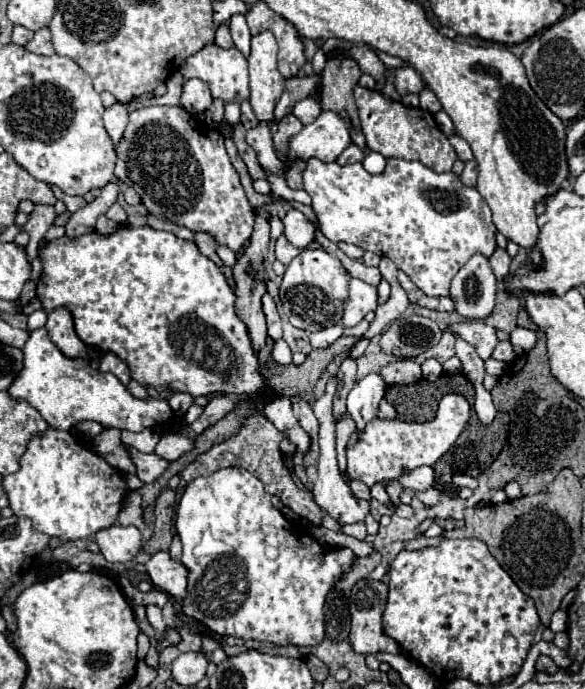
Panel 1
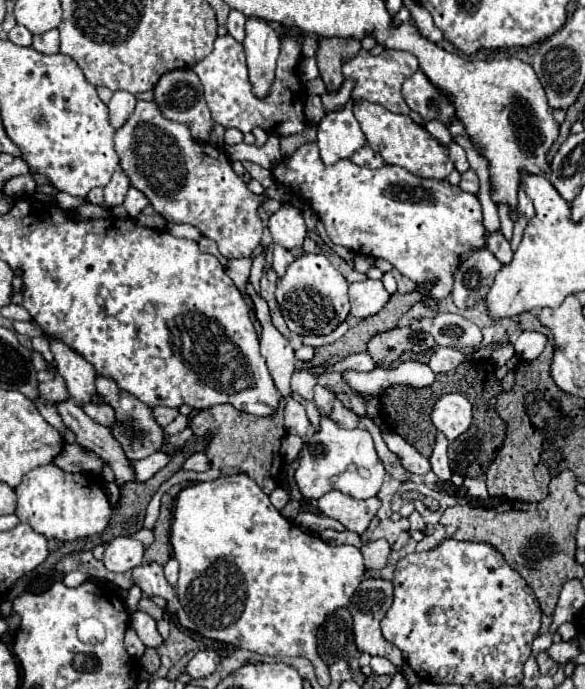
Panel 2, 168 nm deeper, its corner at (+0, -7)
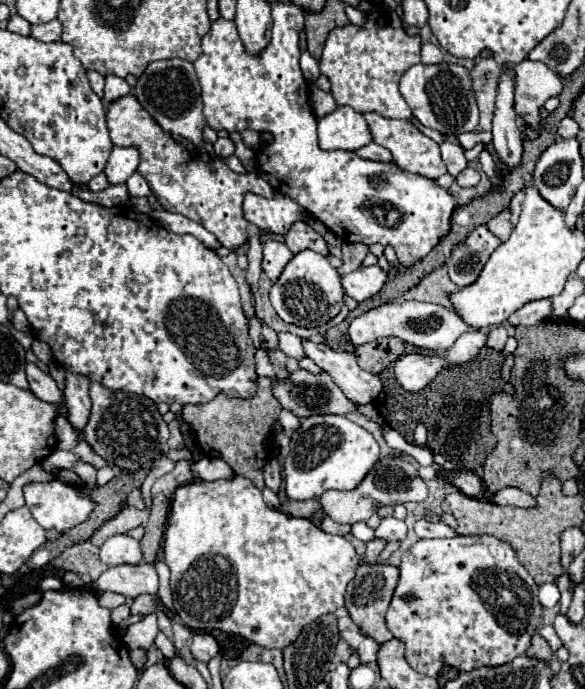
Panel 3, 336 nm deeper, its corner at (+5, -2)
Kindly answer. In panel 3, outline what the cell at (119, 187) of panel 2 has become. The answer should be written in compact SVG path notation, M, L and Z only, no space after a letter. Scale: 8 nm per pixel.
M112 148L112 154L106 162L106 176L110 184L124 184L138 168L140 152L138 148Z

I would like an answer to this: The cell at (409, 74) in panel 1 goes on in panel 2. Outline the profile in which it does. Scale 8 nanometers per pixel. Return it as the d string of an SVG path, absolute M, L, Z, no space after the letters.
M421 71L403 81L401 93L409 109L423 115L425 121L437 119L447 125L451 119L455 119L455 109L451 101L437 87L433 87Z

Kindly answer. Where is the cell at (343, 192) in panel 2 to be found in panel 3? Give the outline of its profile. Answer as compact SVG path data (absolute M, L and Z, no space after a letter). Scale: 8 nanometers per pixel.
M290 2L272 4L272 38L268 46L252 56L246 52L236 24L222 16L212 22L210 32L202 38L202 56L194 62L196 76L202 88L204 116L210 128L222 128L226 132L242 132L246 128L256 132L270 132L272 144L264 144L256 156L258 174L280 194L296 200L306 212L320 220L344 242L364 244L390 244L394 246L400 264L410 266L414 260L422 260L434 244L450 230L450 216L456 208L456 200L448 190L440 188L434 180L406 172L394 162L372 162L360 158L350 150L322 150L316 136L316 116L312 114L308 100L308 84L300 70L300 32L304 28L304 10Z

